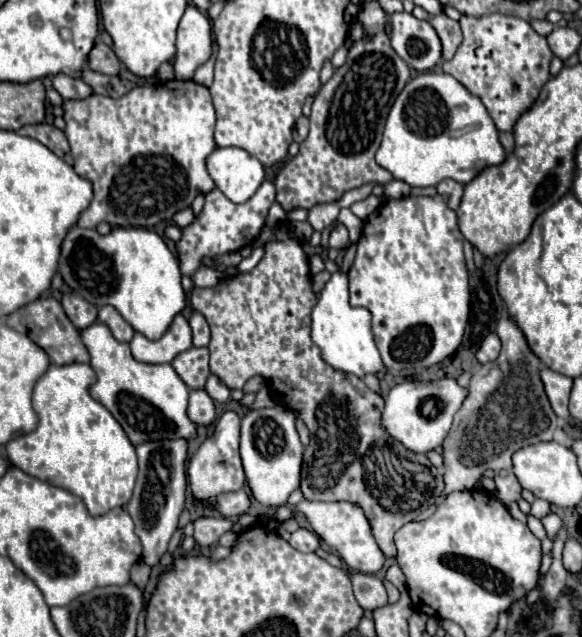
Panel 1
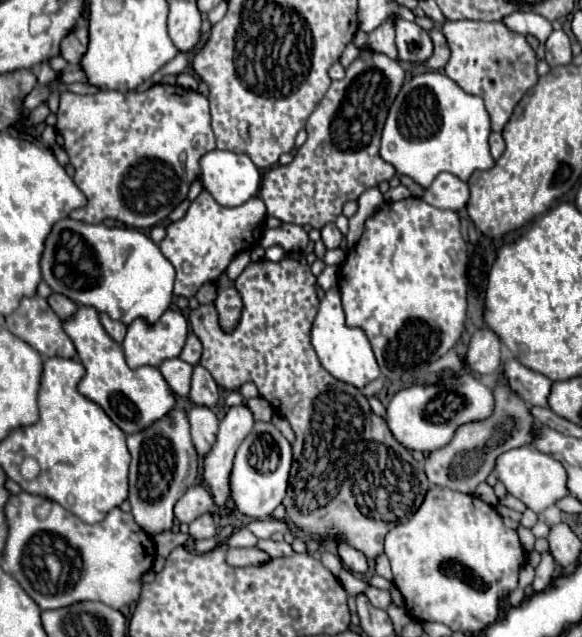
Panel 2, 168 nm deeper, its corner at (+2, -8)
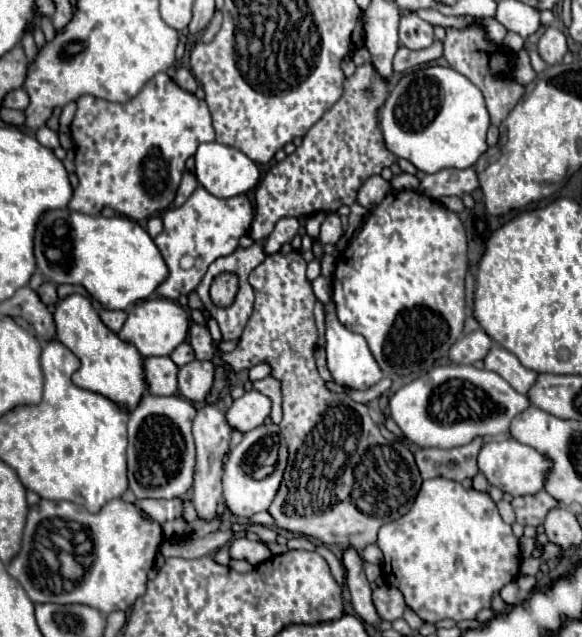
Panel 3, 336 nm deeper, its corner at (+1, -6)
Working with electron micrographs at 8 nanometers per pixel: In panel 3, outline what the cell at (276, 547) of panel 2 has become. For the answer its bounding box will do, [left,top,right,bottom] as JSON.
[229,538,271,566]

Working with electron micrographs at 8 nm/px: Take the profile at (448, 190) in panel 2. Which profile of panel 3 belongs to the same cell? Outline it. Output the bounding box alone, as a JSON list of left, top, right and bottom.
[419,168,479,200]

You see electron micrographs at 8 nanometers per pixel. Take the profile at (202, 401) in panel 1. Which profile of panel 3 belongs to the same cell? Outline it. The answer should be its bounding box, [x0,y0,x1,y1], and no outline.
[193,406,233,520]

